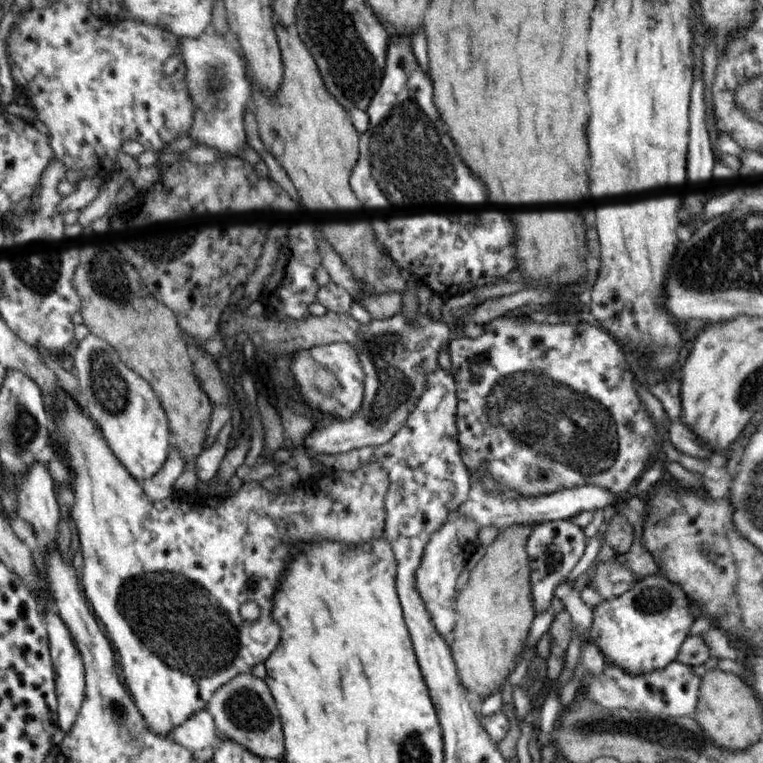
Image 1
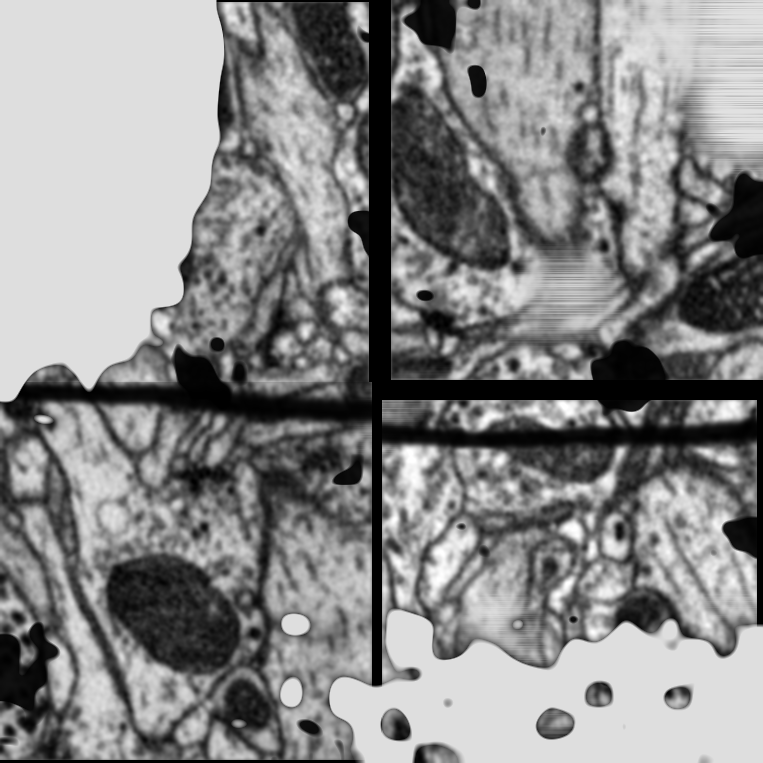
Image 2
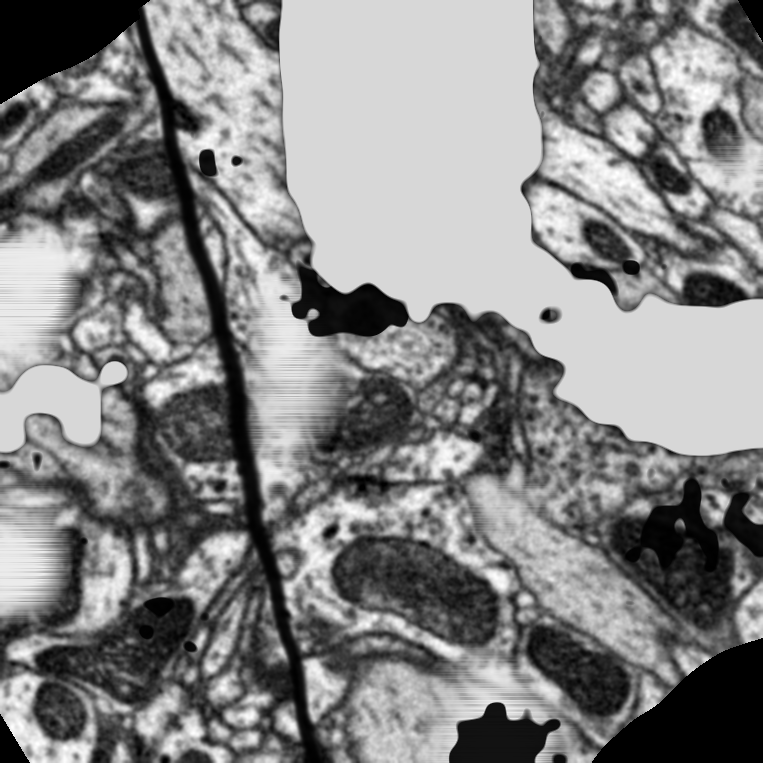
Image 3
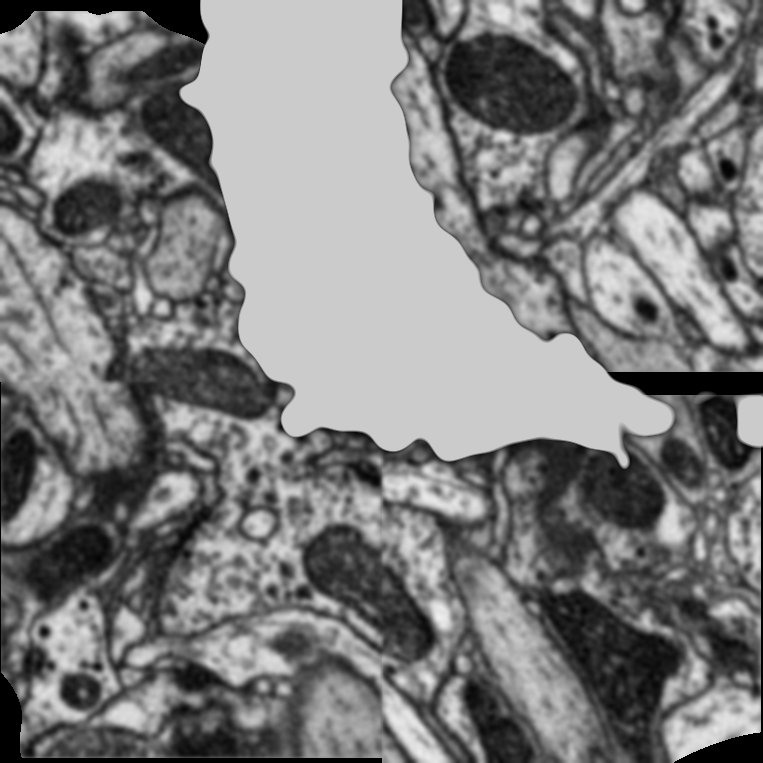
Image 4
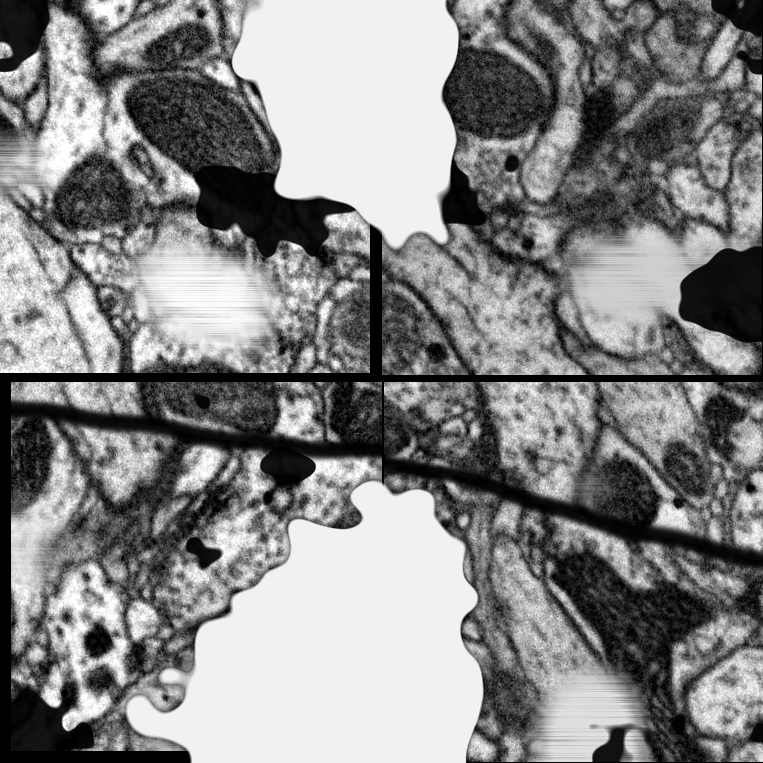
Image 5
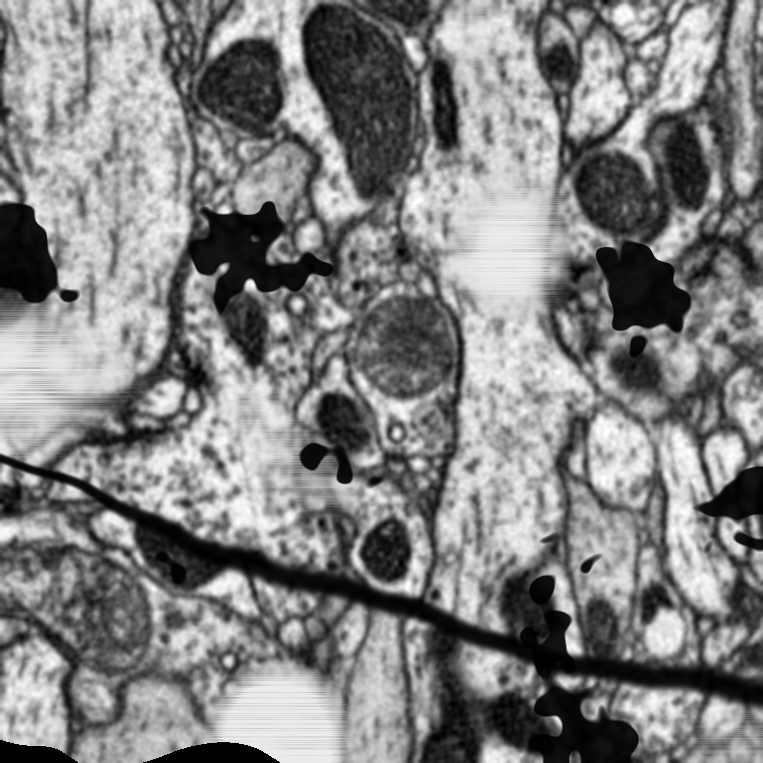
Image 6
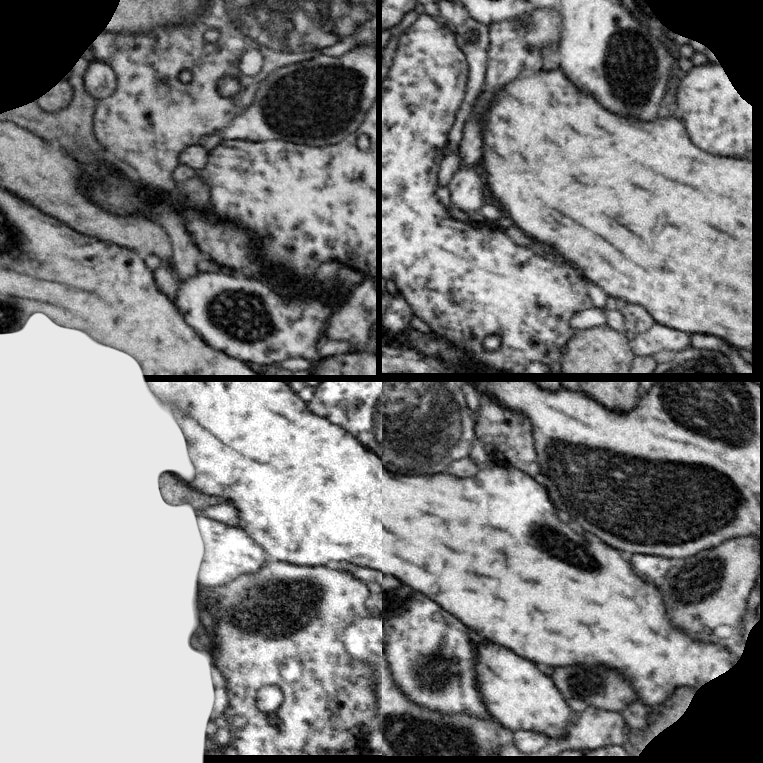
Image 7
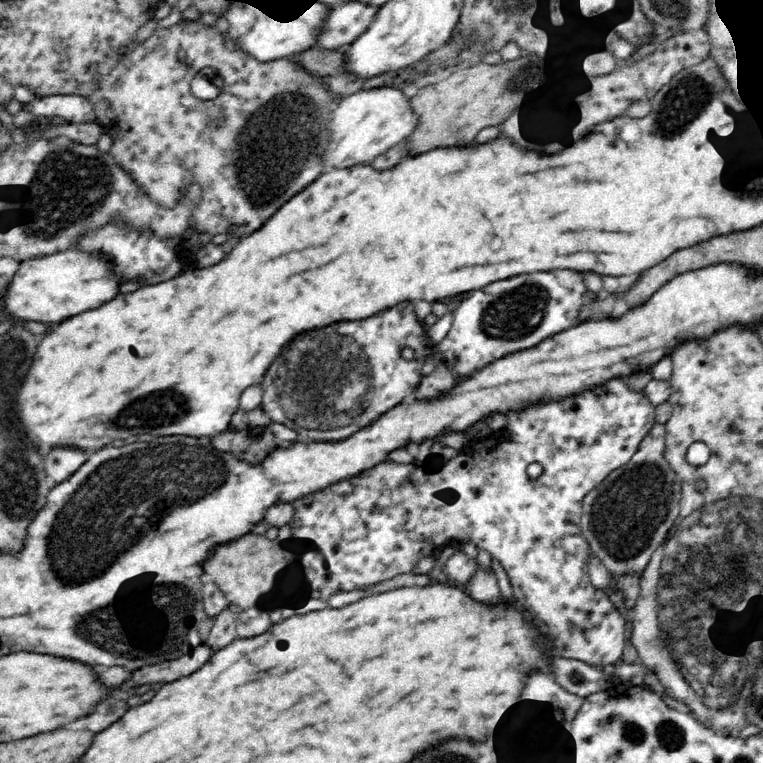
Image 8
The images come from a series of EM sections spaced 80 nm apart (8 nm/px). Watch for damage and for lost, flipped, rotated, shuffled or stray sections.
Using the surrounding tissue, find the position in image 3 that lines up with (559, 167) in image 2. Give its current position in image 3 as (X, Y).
(329, 663)

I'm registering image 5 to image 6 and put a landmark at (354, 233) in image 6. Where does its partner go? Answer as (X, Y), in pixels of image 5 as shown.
(265, 265)

